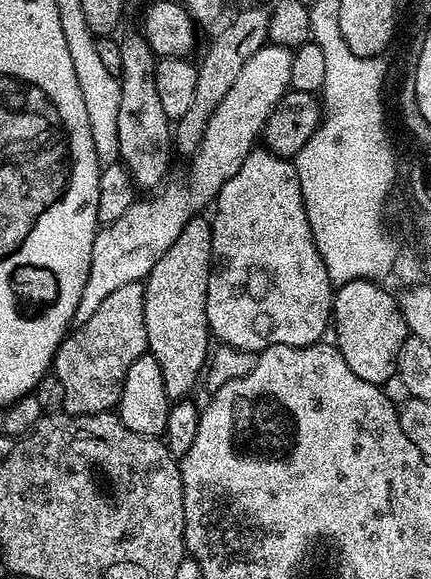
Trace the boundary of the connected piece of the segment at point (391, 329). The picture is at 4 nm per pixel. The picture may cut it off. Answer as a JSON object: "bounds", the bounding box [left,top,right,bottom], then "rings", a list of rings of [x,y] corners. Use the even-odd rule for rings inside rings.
{"bounds":[331,279,408,384],"rings":[[[358,279],[338,284],[333,295],[331,314],[333,316],[334,346],[338,347],[345,365],[361,377],[361,381],[386,384],[386,379],[396,374],[401,345],[408,337],[407,322],[399,308],[399,300],[378,282]]]}

